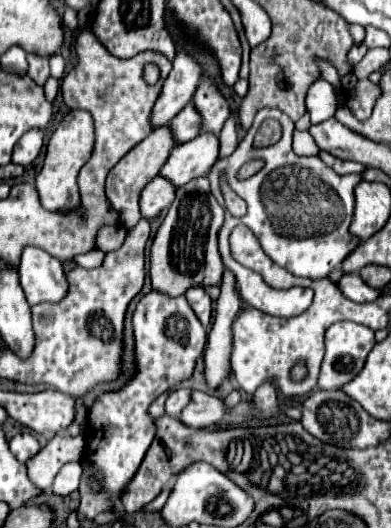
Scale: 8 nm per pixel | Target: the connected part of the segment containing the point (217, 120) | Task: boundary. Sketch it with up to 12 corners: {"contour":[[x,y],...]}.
{"contour":[[202,77],[194,105],[202,115],[202,131],[222,131],[228,101],[216,81]]}

